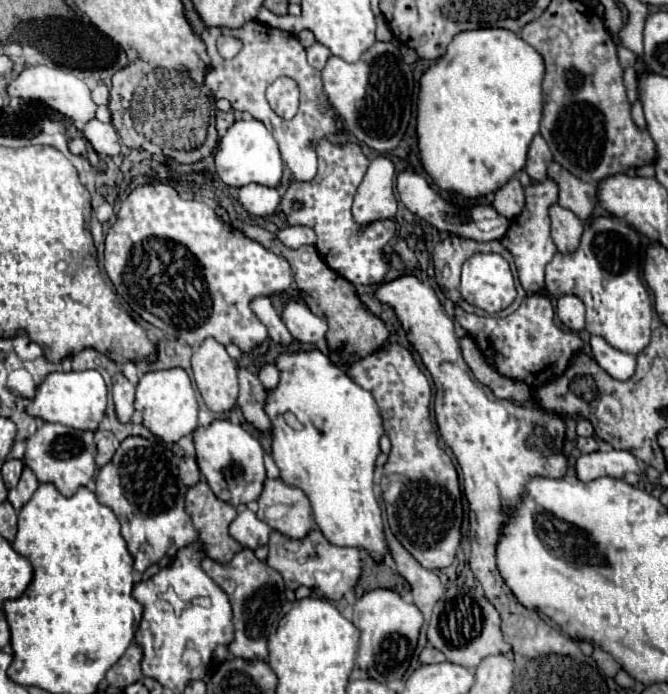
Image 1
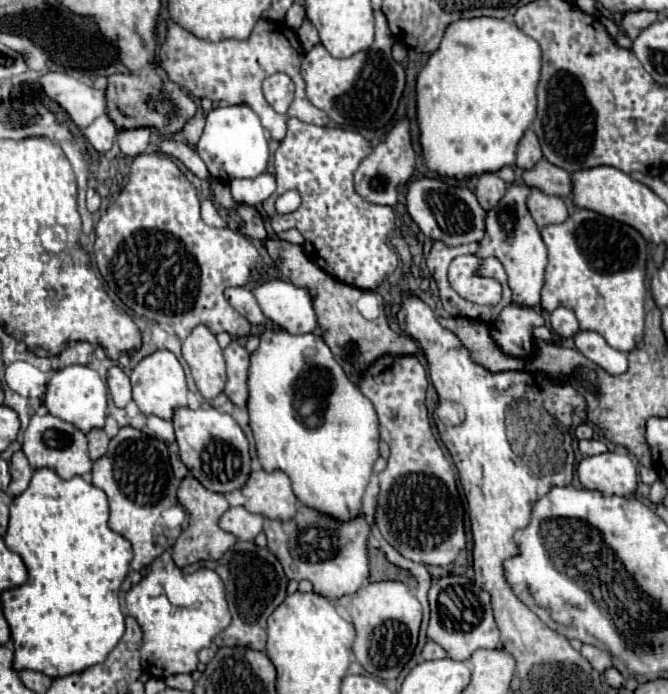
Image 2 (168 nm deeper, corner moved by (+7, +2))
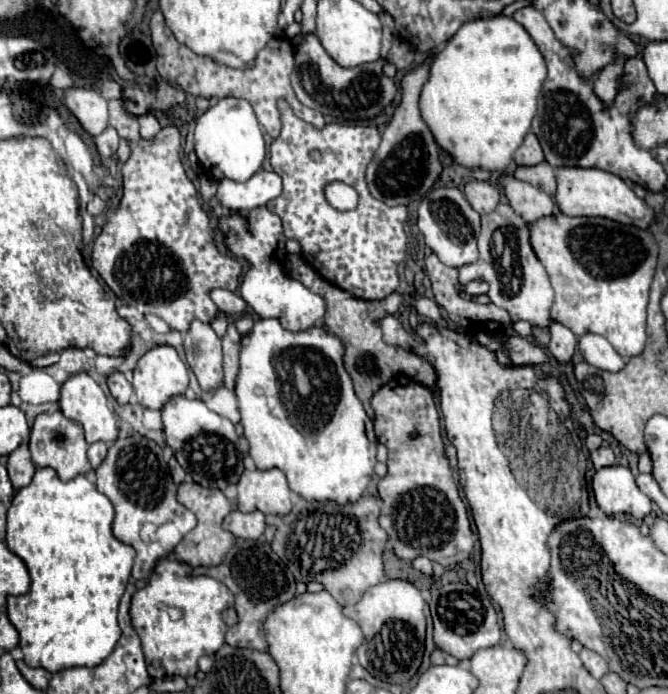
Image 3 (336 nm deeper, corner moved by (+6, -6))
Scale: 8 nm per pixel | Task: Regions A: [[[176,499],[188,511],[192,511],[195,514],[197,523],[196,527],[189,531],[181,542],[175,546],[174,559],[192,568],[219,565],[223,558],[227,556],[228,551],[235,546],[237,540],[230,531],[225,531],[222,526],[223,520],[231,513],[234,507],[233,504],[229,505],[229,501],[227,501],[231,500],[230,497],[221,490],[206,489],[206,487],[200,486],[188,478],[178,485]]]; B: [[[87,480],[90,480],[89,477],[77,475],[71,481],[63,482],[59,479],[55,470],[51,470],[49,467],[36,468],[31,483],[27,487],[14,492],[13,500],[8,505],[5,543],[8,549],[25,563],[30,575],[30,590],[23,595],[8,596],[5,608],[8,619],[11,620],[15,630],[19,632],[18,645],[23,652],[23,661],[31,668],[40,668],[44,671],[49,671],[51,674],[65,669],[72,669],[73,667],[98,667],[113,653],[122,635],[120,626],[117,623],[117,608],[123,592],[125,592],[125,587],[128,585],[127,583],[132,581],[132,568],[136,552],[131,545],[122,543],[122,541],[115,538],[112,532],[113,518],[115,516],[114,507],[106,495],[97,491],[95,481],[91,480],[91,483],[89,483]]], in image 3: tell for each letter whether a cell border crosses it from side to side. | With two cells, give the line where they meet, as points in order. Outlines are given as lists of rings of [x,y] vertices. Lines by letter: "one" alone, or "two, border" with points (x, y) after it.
A: one
B: one

